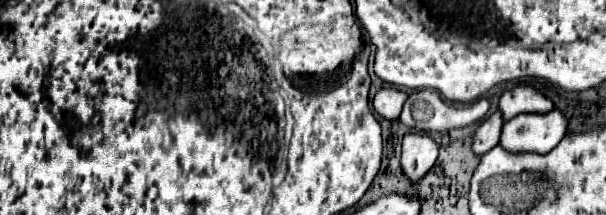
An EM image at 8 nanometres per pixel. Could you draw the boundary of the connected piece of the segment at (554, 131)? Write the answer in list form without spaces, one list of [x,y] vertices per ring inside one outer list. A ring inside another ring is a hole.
[[[552,109],[544,115],[522,113],[506,121],[502,127],[500,143],[510,151],[548,153],[566,135],[566,117],[562,111]]]

